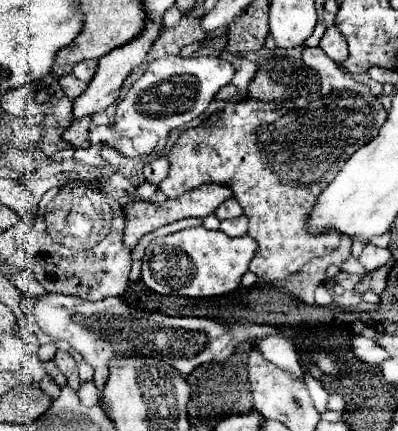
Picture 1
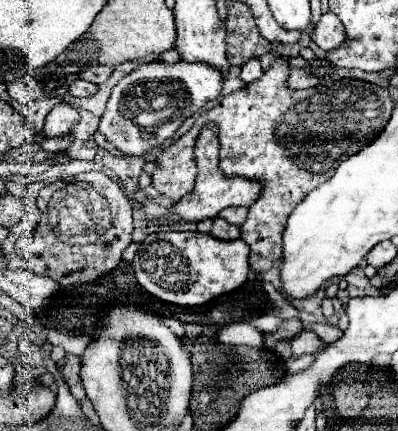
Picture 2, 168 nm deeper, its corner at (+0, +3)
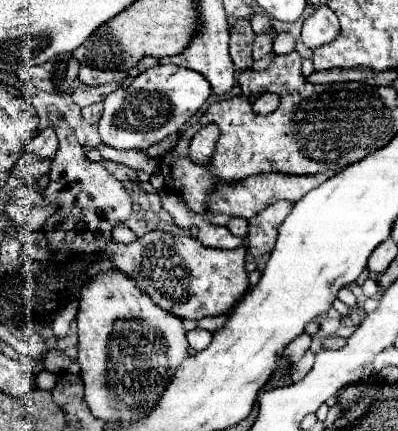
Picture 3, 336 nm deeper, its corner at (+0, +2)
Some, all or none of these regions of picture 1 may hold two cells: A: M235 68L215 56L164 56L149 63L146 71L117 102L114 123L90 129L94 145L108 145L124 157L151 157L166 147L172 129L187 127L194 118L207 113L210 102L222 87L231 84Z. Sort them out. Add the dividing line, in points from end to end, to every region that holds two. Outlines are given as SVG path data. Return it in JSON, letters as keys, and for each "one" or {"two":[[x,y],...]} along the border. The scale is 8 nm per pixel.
{"A":"one"}

